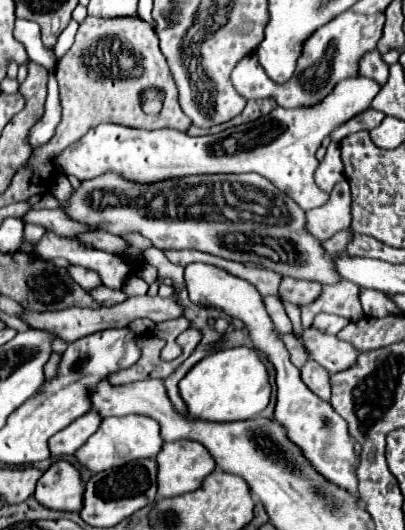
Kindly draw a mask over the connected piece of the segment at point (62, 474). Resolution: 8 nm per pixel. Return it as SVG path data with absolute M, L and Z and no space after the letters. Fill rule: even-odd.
M66 460L54 462L38 480L34 496L46 508L80 512L82 510L82 498L84 498L84 486L82 486L80 470Z

